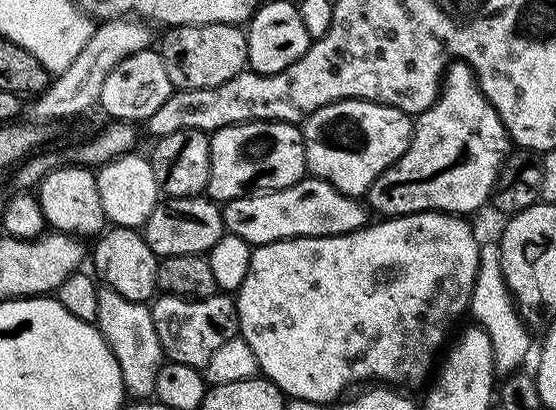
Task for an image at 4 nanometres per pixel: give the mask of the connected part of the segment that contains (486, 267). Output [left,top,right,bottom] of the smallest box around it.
[469,245,531,371]

